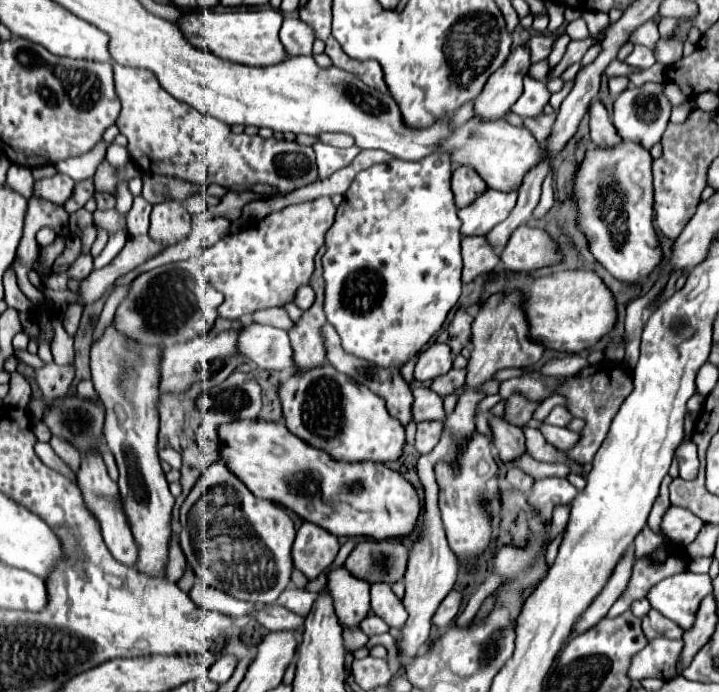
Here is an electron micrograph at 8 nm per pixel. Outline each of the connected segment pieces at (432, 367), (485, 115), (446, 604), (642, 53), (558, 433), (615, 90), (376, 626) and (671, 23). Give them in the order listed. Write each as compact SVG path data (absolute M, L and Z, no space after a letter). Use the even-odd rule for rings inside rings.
M433 342L419 352L419 358L415 364L415 380L427 382L437 376L443 376L449 372L451 364L453 364L451 348L443 342Z
M517 48L509 54L507 62L489 76L483 92L473 102L473 116L489 122L503 118L511 104L521 96L523 92L523 76L529 72L529 50Z
M449 592L447 594L447 598L441 602L441 606L437 608L437 612L435 612L435 616L433 616L433 624L437 626L437 628L447 628L451 622L453 622L453 618L457 616L457 612L459 612L459 606L461 606L461 594L459 592Z
M635 46L635 50L629 54L629 58L625 62L645 70L645 68L651 68L655 64L655 54L645 46Z
M543 424L539 430L549 444L553 444L555 448L559 448L563 452L571 450L577 444L577 440L581 440L579 432L573 432L573 430L567 430L567 428L557 428L557 426Z
M613 76L613 78L609 78L609 92L611 92L613 98L619 96L627 86L629 86L629 78L627 76Z
M369 614L361 624L359 624L359 628L367 634L367 636L373 636L373 634L383 634L383 632L387 632L389 630L389 626L381 620L381 618L377 618L375 614Z
M661 18L658 24L658 30L661 37L672 37L675 35L675 32L678 28L678 21L674 18Z

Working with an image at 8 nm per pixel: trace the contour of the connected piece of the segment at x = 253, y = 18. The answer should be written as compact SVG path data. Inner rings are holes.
M261 8L249 12L223 12L223 14L205 10L183 14L183 18L179 20L179 28L185 32L191 44L201 50L215 52L221 58L247 66L273 66L281 64L281 60L287 60L287 52L279 40L281 22L283 16L275 8Z

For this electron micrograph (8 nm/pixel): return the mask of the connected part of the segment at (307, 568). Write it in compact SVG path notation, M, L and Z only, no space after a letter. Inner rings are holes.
M303 522L293 542L293 564L303 570L309 580L315 580L325 568L329 568L339 552L339 538L319 528L313 522Z

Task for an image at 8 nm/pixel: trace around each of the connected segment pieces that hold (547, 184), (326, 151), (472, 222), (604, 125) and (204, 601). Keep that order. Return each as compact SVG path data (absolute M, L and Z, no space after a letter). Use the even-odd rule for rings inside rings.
M550 173L543 181L540 201L537 207L535 208L533 214L534 215L547 214L549 208L552 208L554 203L555 203L555 190L553 186L553 177L552 174Z
M315 142L313 150L317 154L317 166L319 166L319 180L329 178L339 168L345 168L351 164L351 160L361 151L357 146L353 148L335 148L327 146L323 142Z
M485 190L473 204L461 208L461 234L463 236L483 236L493 230L499 222L503 222L517 202L517 192L501 192L501 190Z
M599 100L591 102L591 140L593 144L597 144L599 148L613 148L617 144L621 144L621 136L617 136L617 128L613 128L613 120L607 114L605 106Z
M195 580L195 586L193 590L189 592L189 596L193 598L193 602L197 606L201 606L203 610L209 610L209 612L221 612L225 616L231 616L231 618L243 618L247 616L249 610L253 610L255 606L249 604L249 602L241 602L217 588L209 588L207 584L203 584L201 580Z

